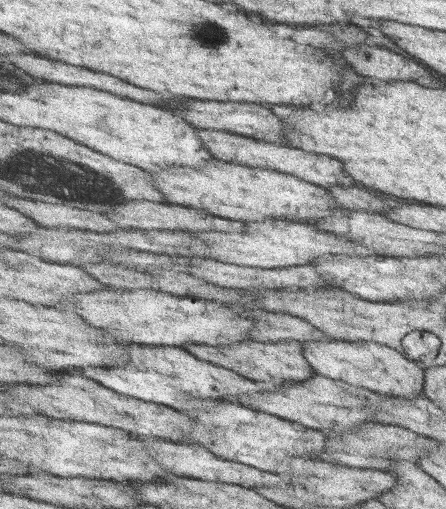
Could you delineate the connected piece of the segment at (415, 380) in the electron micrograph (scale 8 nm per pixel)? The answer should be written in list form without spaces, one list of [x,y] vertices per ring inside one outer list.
[[[335,339],[301,341],[301,343],[305,357],[319,375],[369,388],[381,395],[403,398],[422,395],[425,389],[425,366],[392,347],[375,341],[351,342]]]

